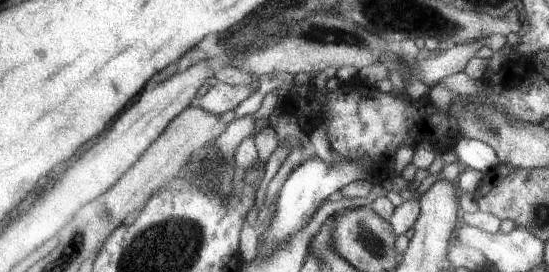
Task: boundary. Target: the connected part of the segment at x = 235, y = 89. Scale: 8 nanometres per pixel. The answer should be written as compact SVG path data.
M259 78L253 88L247 86L234 86L224 84L221 81L212 81L209 91L199 99L193 100L193 105L202 107L211 113L227 113L229 109L235 109L240 103L243 103L251 94L255 93L259 85Z

